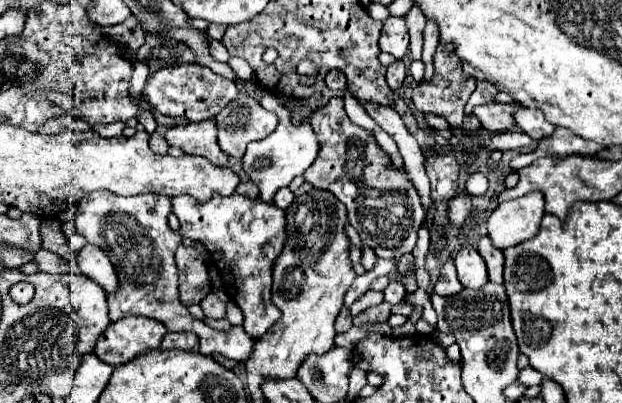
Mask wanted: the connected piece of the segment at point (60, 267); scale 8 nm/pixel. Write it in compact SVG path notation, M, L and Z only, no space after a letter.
M38 250L34 254L34 262L38 266L38 272L52 272L52 274L62 274L62 272L70 272L74 270L72 264L66 264L60 260L58 254L54 252L48 252L48 250Z

